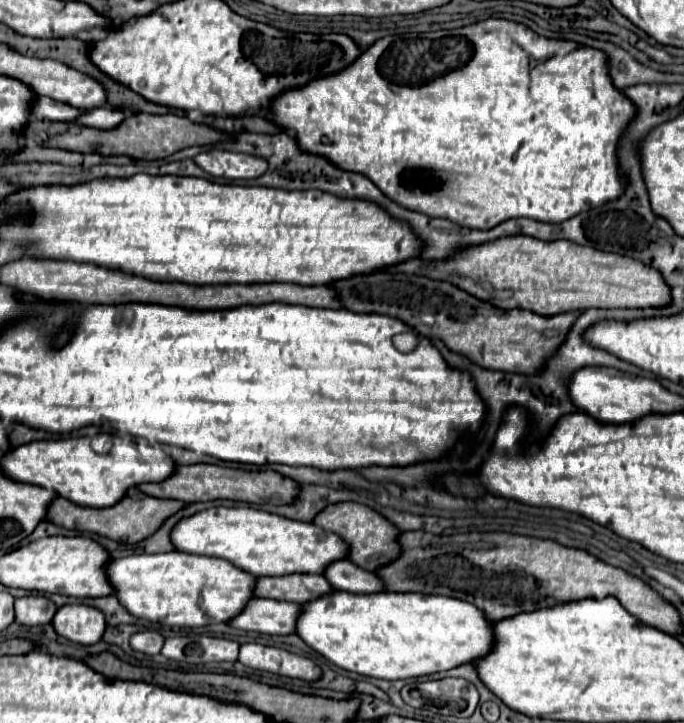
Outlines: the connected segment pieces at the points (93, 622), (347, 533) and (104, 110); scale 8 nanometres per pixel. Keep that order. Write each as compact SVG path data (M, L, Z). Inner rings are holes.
M68 604L58 608L54 616L54 628L64 638L78 644L96 644L104 630L106 618L104 614L88 604Z
M340 502L340 504L326 506L326 510L322 510L316 516L314 524L328 530L328 532L334 532L334 534L342 536L350 546L348 560L362 566L364 570L378 570L378 568L394 562L402 552L402 548L398 544L400 530L392 522L388 522L380 512L376 512L376 510L372 510L364 504ZM376 554L384 554L384 556L376 556ZM374 556L376 556L376 564L374 564Z
M100 106L100 108L92 108L82 112L76 122L80 122L82 126L90 126L90 128L100 128L100 130L108 130L108 128L116 128L120 122L124 120L124 112L122 110L114 110L110 106Z

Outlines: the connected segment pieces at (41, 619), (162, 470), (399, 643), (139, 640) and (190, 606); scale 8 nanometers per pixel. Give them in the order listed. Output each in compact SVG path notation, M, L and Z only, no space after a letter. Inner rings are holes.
M44 596L18 598L14 608L16 608L16 620L24 626L48 624L48 622L52 622L52 616L56 612L56 606ZM44 606L48 606L48 610L44 610Z
M90 436L62 438L62 440L40 440L14 448L2 458L2 470L6 476L26 484L38 484L42 488L56 490L62 498L68 498L80 506L114 506L124 498L128 488L146 482L164 482L176 470L176 462L166 448L148 446L136 442L116 440L112 452L106 456L96 454L90 448Z
M332 592L314 602L304 604L304 612L298 618L296 634L324 658L336 666L356 672L368 678L382 680L408 680L430 676L436 672L446 672L462 664L474 664L476 660L490 654L494 646L492 622L484 618L486 614L470 602L460 602L448 596L434 594L350 594Z
M144 630L144 632L136 632L130 638L130 646L138 652L144 654L160 654L162 646L164 646L164 636L156 630Z
M178 550L166 554L134 554L118 558L106 566L106 572L110 584L116 588L118 600L132 616L186 628L218 624L236 618L254 598L256 588L256 576L236 568L224 558L196 556Z

